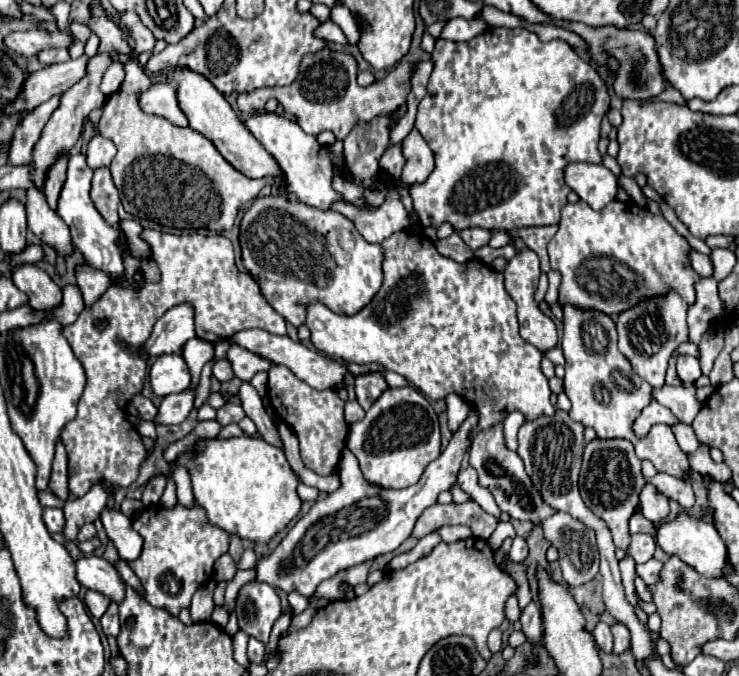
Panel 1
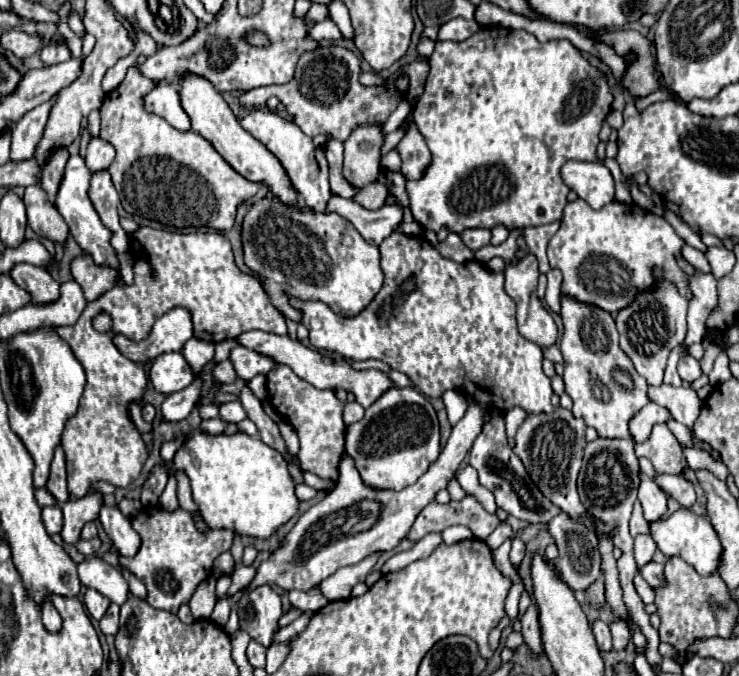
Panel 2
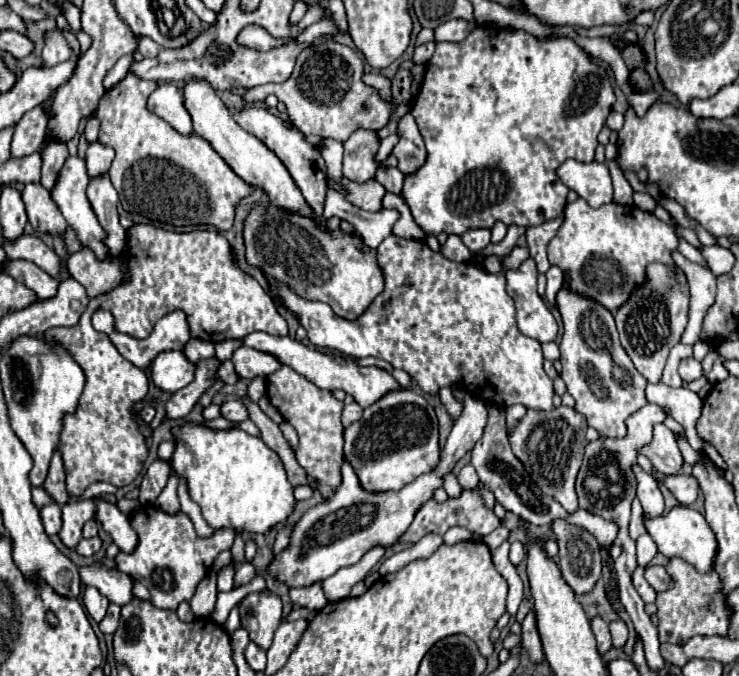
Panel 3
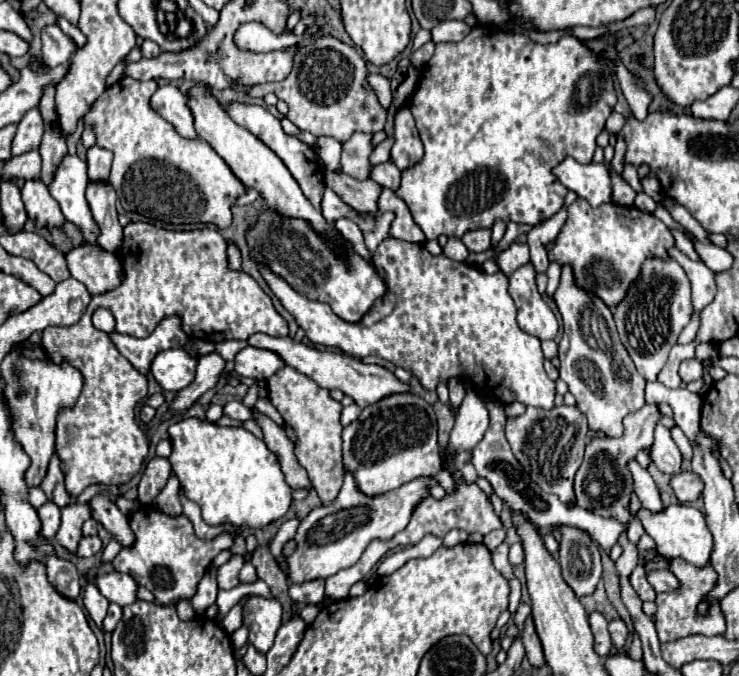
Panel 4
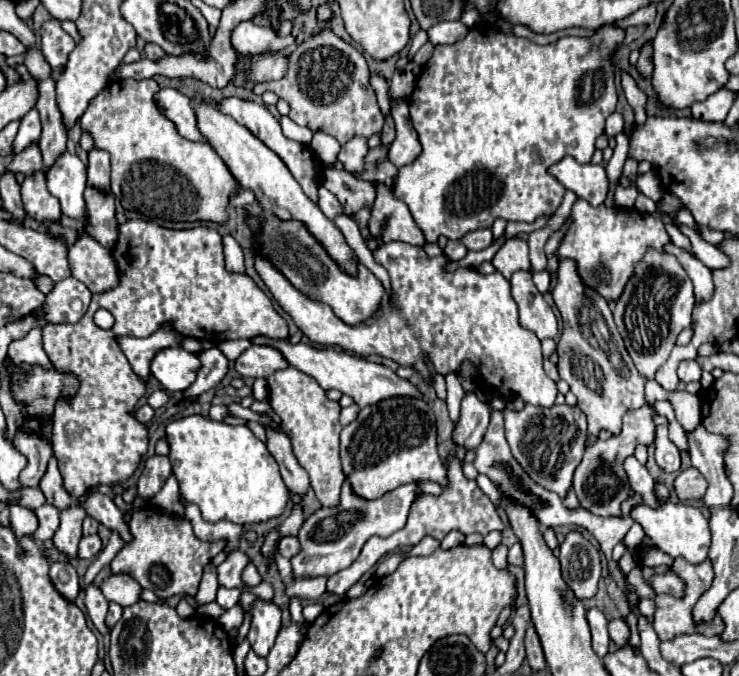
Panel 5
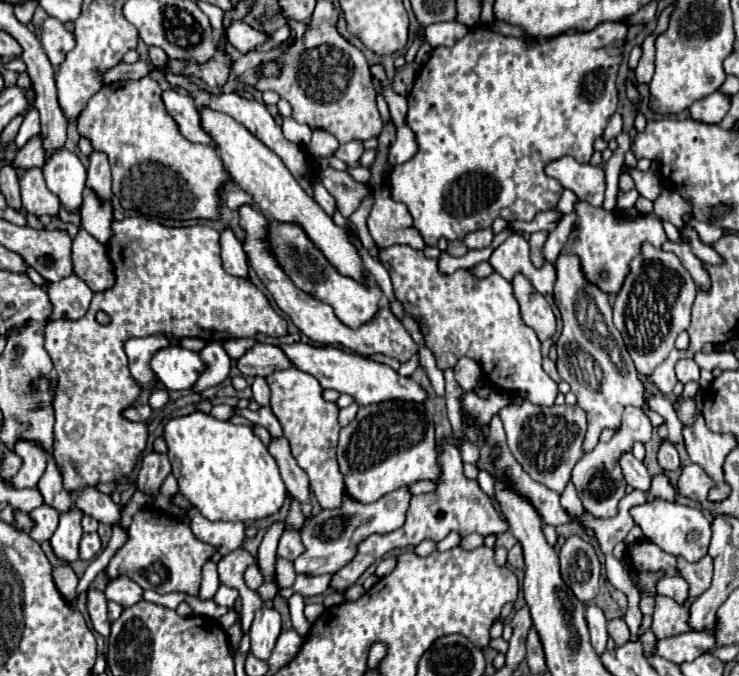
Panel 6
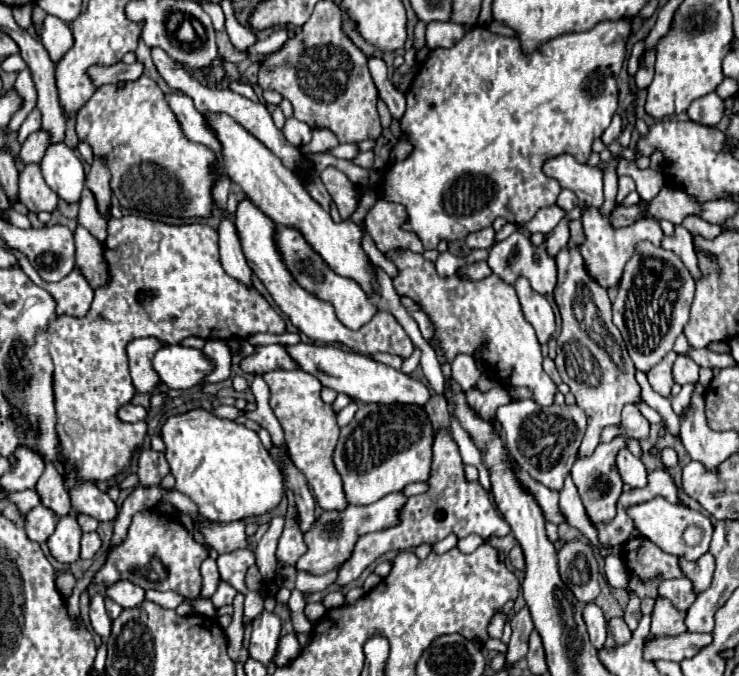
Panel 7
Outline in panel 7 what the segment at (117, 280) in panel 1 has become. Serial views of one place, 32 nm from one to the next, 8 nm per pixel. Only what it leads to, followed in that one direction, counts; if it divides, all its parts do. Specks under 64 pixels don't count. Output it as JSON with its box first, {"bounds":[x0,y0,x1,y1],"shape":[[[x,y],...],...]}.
{"bounds":[40,144,84,204],"shape":[[[52,144],[48,146],[44,160],[40,162],[42,176],[46,184],[66,202],[76,204],[80,202],[80,194],[84,188],[84,166],[80,158],[64,144]]]}

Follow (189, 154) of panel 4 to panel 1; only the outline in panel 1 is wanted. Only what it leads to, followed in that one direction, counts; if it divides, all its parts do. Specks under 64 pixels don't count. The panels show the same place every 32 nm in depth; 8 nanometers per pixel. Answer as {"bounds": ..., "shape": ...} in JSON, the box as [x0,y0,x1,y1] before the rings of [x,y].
{"bounds":[98,50,268,234],"shape":[[[112,50],[110,60],[124,66],[126,80],[118,92],[106,98],[98,128],[100,134],[108,136],[118,148],[110,170],[124,210],[136,218],[154,220],[168,228],[206,228],[216,234],[228,232],[238,210],[258,198],[268,178],[254,180],[238,172],[216,150],[214,142],[200,132],[176,126],[162,116],[144,114],[138,106],[138,94],[148,88],[150,80],[128,54]]]}

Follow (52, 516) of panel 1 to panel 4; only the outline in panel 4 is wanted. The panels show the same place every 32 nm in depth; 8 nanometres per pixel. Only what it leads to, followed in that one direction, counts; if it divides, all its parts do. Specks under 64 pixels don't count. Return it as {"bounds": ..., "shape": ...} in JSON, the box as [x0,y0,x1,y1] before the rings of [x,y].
{"bounds":[38,502,60,538],"shape":[[[48,502],[42,508],[38,508],[38,516],[40,516],[40,522],[42,522],[44,538],[56,536],[58,528],[60,528],[60,508],[54,502]]]}

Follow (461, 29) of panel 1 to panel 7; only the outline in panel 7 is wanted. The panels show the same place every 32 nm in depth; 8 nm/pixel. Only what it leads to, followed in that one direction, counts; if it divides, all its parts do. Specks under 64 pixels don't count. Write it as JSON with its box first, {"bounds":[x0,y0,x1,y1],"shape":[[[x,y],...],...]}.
{"bounds":[426,22,466,48],"shape":[[[436,22],[426,26],[426,44],[434,48],[452,48],[462,36],[466,34],[466,28],[456,22]]]}

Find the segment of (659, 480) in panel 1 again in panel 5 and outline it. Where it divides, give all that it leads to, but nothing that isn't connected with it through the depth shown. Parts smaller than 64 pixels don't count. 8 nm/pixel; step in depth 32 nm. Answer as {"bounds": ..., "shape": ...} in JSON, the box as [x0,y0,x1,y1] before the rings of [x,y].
{"bounds":[674,468,704,500],"shape":[[[694,468],[682,470],[682,474],[678,474],[674,480],[674,490],[680,500],[700,500],[704,498],[704,488],[704,478]]]}

